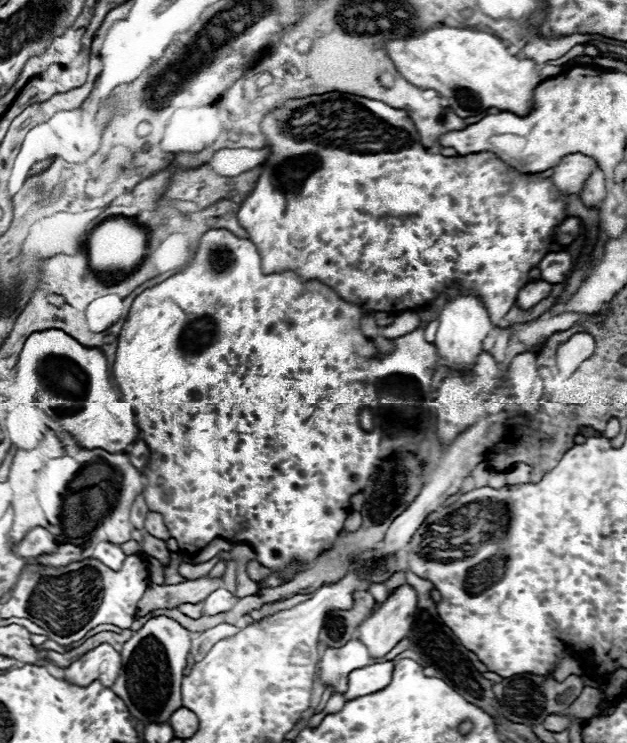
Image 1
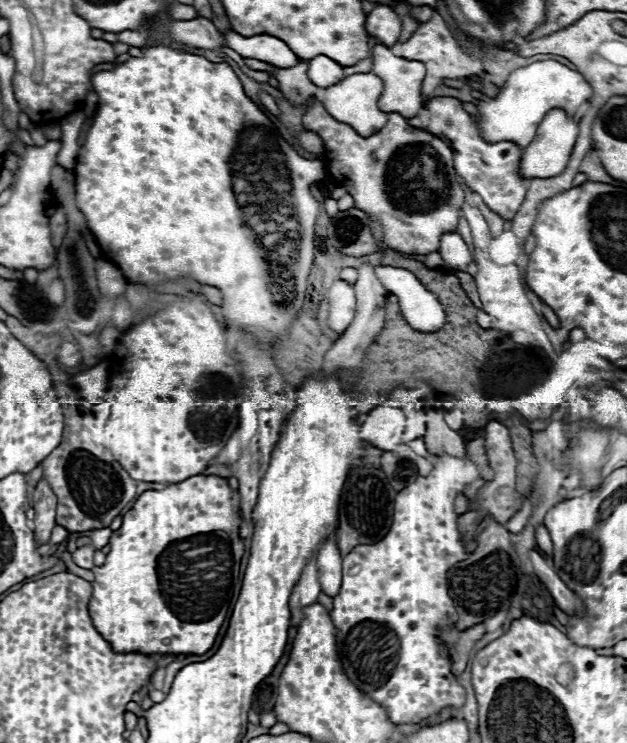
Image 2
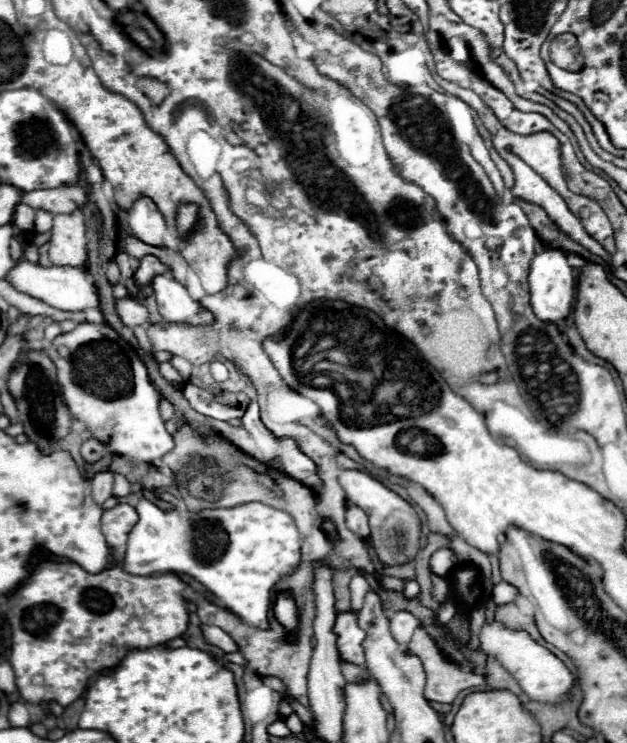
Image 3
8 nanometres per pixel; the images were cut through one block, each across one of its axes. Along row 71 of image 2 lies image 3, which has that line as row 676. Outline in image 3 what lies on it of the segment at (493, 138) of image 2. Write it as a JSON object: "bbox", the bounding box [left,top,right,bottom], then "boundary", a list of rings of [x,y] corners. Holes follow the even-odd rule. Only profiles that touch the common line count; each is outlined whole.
{"bbox":[480,622,574,702],"boundary":[[[490,622],[484,624],[480,630],[480,648],[494,656],[522,686],[522,690],[540,702],[558,702],[566,698],[566,692],[572,686],[574,676],[570,674],[570,670],[564,666],[562,660],[558,660],[554,654],[550,654],[544,646],[536,644],[526,632],[514,632],[508,630],[504,626],[500,626],[498,622]]]}

